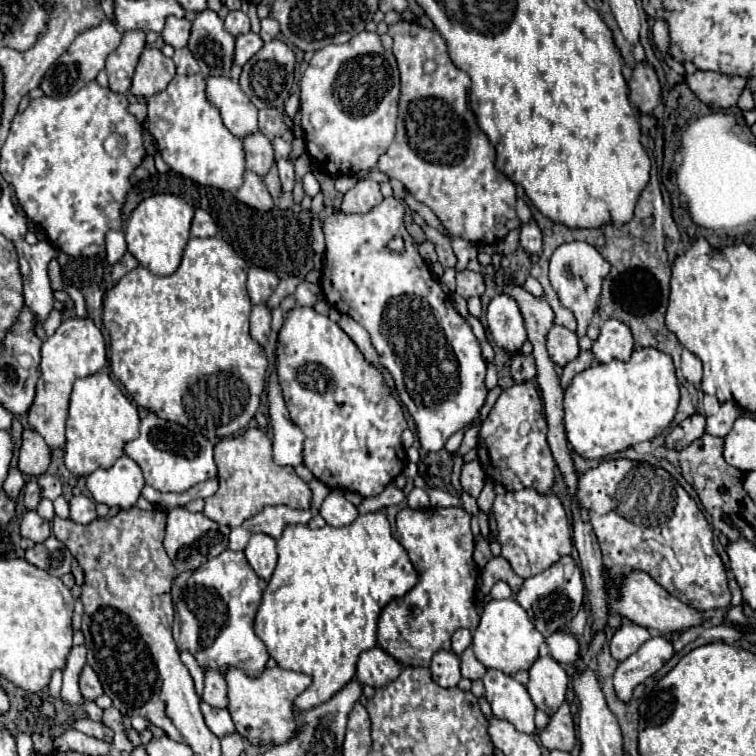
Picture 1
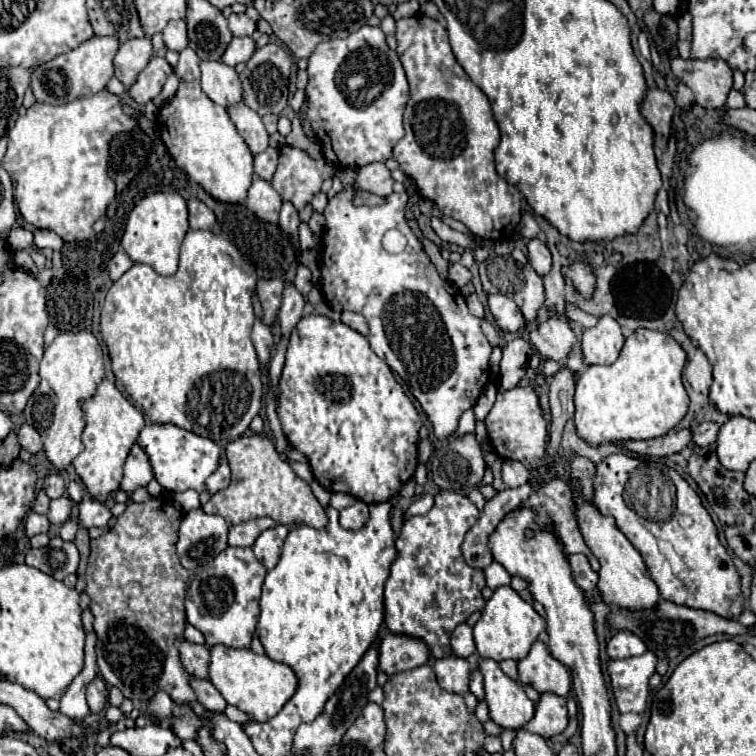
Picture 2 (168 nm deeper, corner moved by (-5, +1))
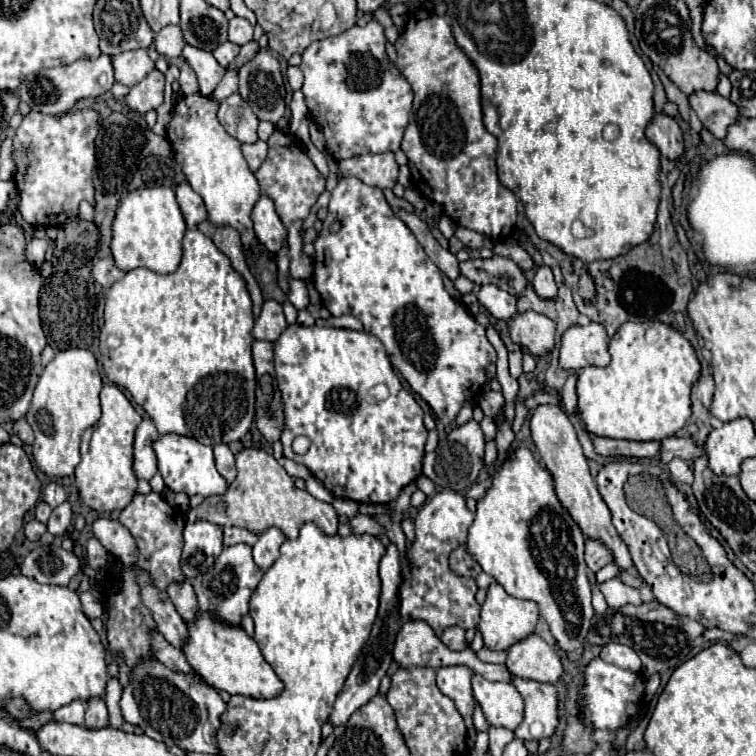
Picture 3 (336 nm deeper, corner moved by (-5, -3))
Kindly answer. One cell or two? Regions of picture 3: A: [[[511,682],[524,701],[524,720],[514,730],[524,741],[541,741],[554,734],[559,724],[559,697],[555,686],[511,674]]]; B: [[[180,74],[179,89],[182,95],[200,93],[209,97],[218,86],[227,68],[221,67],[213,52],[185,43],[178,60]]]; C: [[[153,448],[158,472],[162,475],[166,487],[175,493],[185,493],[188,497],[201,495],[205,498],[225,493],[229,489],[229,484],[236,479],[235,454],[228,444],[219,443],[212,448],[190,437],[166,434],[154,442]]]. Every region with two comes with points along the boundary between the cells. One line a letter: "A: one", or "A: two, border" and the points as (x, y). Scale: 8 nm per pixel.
A: one
B: two, border (180, 59), (195, 74), (199, 91)
C: two, border (213, 448), (214, 464), (219, 474), (228, 484)

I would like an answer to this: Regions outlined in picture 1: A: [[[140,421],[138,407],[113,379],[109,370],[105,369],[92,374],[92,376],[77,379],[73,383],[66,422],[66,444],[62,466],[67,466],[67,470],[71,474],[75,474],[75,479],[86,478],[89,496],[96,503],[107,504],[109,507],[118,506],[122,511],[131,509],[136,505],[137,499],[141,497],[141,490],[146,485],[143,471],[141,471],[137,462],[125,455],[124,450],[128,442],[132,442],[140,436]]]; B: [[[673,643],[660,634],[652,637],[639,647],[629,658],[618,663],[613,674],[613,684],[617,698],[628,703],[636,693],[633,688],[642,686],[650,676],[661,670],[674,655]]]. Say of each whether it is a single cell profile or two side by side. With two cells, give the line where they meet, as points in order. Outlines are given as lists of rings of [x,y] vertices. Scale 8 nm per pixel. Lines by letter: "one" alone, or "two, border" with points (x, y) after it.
A: two, border (124, 455), (121, 455), (109, 467), (98, 467), (85, 477)
B: one

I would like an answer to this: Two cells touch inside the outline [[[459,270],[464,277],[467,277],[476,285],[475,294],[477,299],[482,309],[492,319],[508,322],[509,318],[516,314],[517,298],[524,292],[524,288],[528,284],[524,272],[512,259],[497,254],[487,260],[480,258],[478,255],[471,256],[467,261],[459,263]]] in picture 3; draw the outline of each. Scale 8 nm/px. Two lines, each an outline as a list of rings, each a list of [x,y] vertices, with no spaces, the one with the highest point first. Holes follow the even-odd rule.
[[[497,254],[487,260],[478,255],[471,256],[467,261],[459,263],[459,270],[476,287],[493,284],[517,298],[528,285],[522,269],[512,259]]]
[[[493,284],[476,287],[475,294],[482,309],[494,320],[508,322],[517,312],[517,297]]]

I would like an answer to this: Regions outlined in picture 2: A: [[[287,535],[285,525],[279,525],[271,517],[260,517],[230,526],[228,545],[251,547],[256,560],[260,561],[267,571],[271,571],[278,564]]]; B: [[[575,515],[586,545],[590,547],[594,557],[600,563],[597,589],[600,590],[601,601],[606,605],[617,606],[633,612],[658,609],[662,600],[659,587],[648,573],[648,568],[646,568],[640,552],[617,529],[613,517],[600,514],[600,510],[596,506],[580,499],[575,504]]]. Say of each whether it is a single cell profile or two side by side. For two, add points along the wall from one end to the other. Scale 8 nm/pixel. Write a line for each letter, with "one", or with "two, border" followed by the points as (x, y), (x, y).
A: two, border (278, 524), (267, 528), (253, 542), (251, 547)
B: one

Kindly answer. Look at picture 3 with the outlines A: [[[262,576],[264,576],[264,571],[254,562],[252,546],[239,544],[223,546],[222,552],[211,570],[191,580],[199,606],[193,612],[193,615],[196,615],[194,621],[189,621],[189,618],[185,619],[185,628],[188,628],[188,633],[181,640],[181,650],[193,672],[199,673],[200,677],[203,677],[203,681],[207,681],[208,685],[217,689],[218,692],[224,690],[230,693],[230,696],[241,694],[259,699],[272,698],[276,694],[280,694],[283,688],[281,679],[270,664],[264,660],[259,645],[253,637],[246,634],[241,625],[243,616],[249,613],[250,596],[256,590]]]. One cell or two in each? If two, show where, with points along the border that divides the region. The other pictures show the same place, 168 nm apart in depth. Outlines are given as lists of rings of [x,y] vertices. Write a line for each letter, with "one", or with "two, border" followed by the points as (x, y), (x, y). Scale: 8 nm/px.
A: two, border (198, 608), (212, 610), (230, 624), (240, 625)

